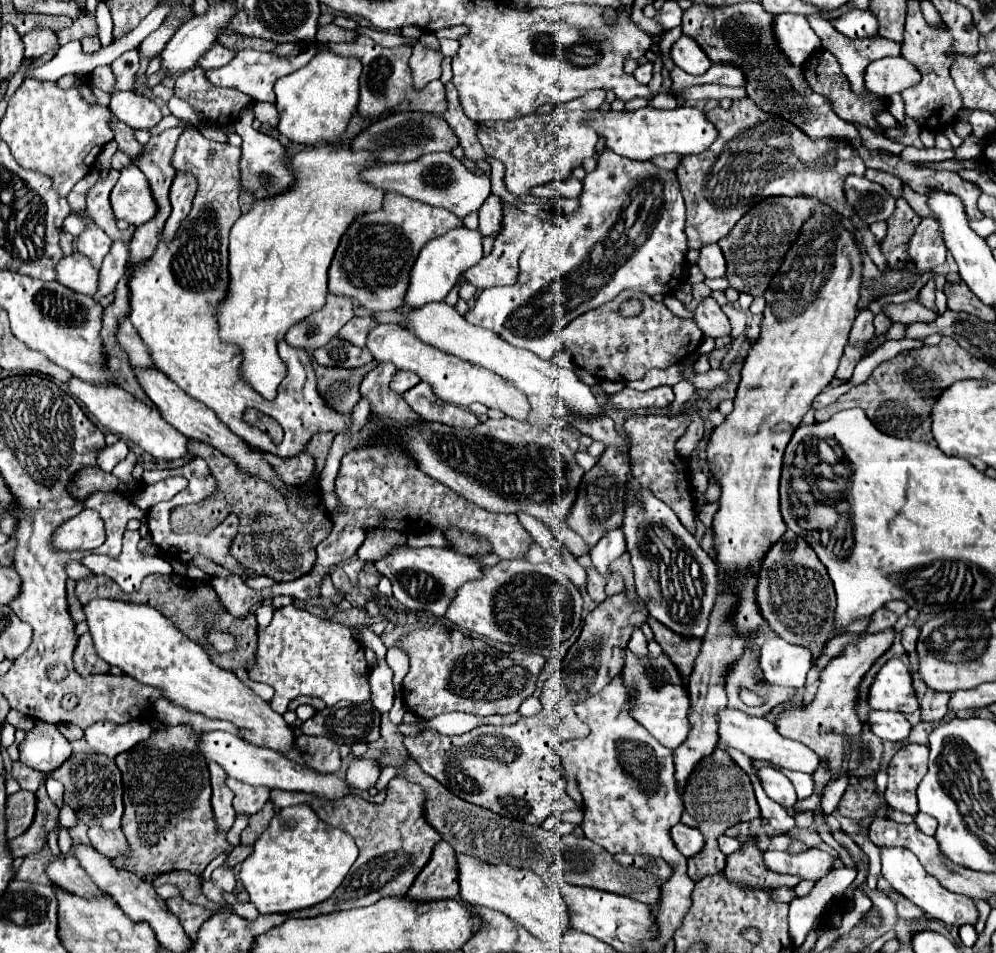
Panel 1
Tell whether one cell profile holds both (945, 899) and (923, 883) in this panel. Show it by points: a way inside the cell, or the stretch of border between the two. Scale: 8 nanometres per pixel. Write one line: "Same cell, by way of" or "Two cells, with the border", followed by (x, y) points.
Same cell, by way of (931, 897)

